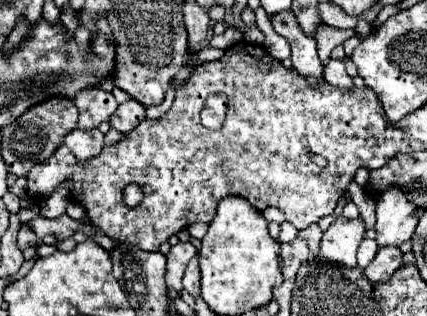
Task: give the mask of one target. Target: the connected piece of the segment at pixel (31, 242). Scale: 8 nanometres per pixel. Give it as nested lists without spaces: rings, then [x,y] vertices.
[[[23,224],[23,226],[21,226],[17,240],[19,240],[19,248],[21,248],[21,250],[25,250],[27,246],[35,246],[35,244],[37,244],[35,232],[31,230],[31,226],[29,226],[29,224]]]

